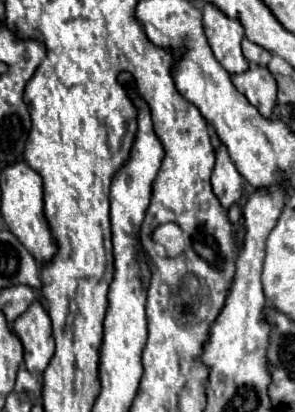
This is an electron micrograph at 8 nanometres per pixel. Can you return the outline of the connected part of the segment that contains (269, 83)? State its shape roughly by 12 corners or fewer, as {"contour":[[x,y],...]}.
{"contour":[[266,67],[232,75],[234,87],[270,117],[276,81]]}

